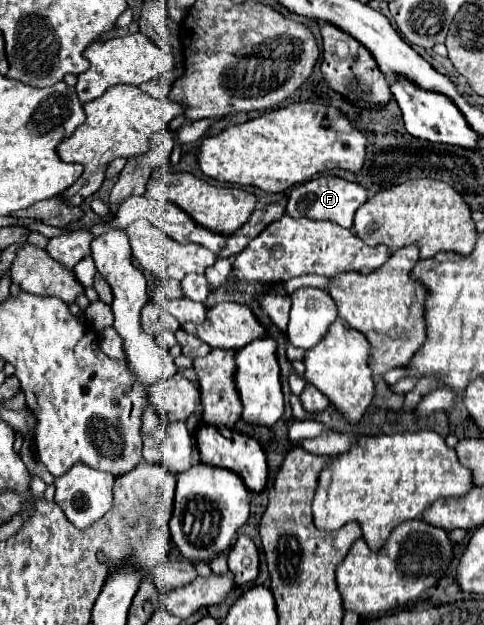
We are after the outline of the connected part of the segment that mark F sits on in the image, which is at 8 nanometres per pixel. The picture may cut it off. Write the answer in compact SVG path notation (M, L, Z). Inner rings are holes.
M320 176L320 178L308 180L308 182L296 186L290 192L288 204L286 204L286 214L292 218L306 216L310 220L330 220L330 222L336 222L338 226L352 228L354 212L366 202L366 198L368 198L368 192L360 184L346 182L346 180L336 178L336 176Z

